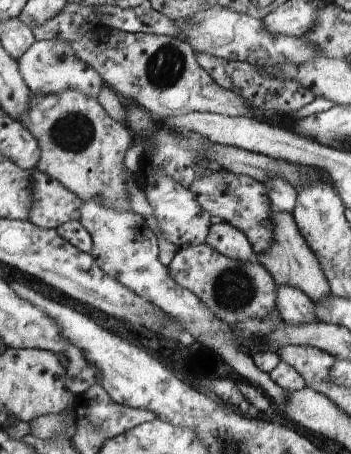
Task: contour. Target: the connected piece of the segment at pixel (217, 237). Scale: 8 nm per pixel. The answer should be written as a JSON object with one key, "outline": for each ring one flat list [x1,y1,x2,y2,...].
{"outline":[[213,220,207,228,204,243,230,259,241,262,254,260,254,253,246,236,226,221]]}

